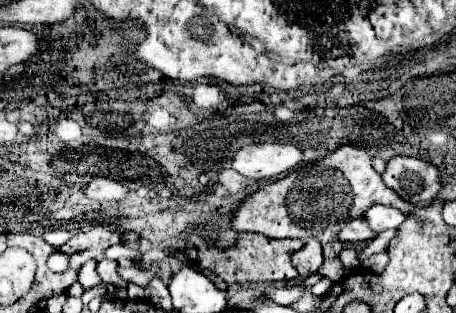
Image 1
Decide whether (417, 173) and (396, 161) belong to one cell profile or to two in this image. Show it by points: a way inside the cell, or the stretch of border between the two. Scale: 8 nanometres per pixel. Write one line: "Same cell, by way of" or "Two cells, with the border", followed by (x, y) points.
Same cell, by way of (408, 163)

